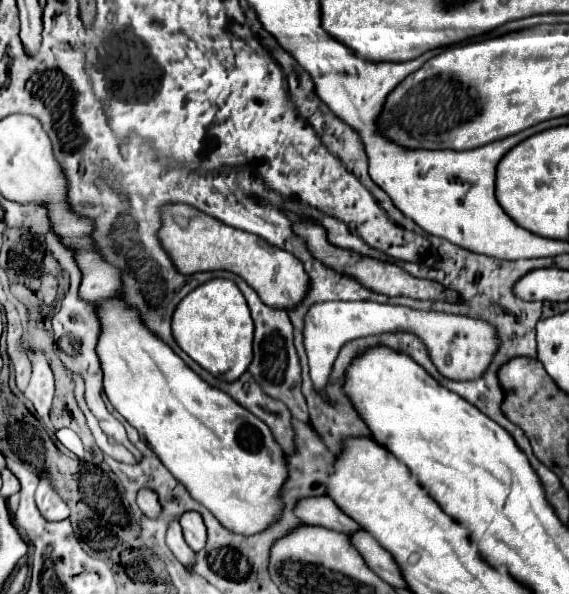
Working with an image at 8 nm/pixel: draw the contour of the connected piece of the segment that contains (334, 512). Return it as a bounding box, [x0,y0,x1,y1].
[294,496,360,534]

